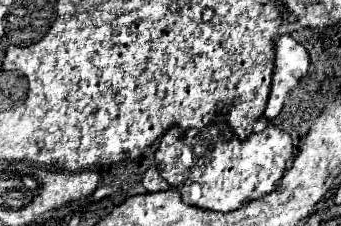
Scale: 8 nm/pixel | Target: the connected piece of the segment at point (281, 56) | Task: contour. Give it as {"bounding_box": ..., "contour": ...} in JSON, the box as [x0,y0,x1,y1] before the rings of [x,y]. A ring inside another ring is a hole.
{"bounding_box":[263,34,309,120],"contour":[[[289,34],[277,36],[275,52],[277,54],[275,54],[273,84],[271,84],[269,104],[263,114],[267,120],[273,120],[281,112],[287,94],[299,84],[299,80],[307,74],[307,68],[309,68],[307,50]]]}

